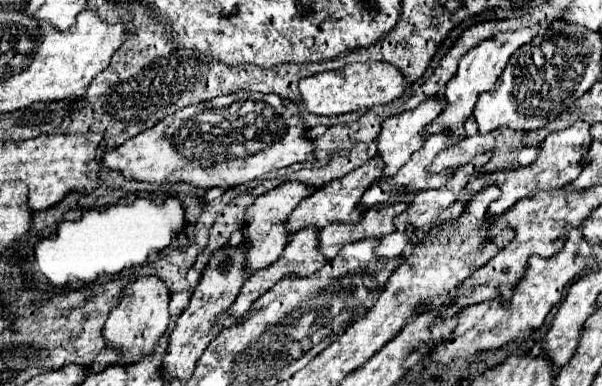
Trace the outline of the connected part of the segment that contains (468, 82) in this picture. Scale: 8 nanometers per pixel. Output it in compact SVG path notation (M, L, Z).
M533 26L533 28L521 28L521 30L515 30L515 32L501 32L501 34L495 34L495 38L487 38L485 42L479 42L473 50L469 50L461 60L459 60L459 70L455 72L455 76L447 82L447 88L445 88L445 100L447 100L447 108L427 126L427 134L437 134L437 132L445 132L445 130L451 130L453 132L453 138L451 142L459 142L461 138L465 138L465 132L463 132L463 124L465 120L471 116L473 112L473 106L477 102L477 96L485 90L491 90L493 84L497 82L501 70L507 66L511 54L521 48L523 44L531 42L535 36L539 34L539 26Z

